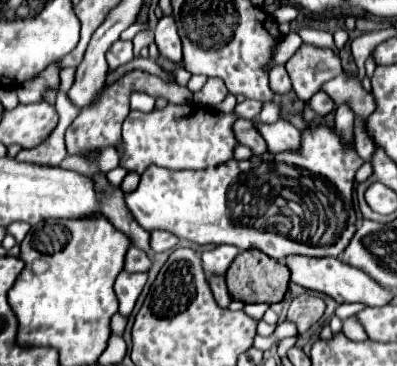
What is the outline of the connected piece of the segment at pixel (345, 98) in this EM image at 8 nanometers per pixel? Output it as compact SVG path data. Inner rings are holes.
M346 73L334 77L322 87L336 105L348 103L356 115L362 115L364 119L374 111L374 99L370 91L364 91L356 77L348 77Z

